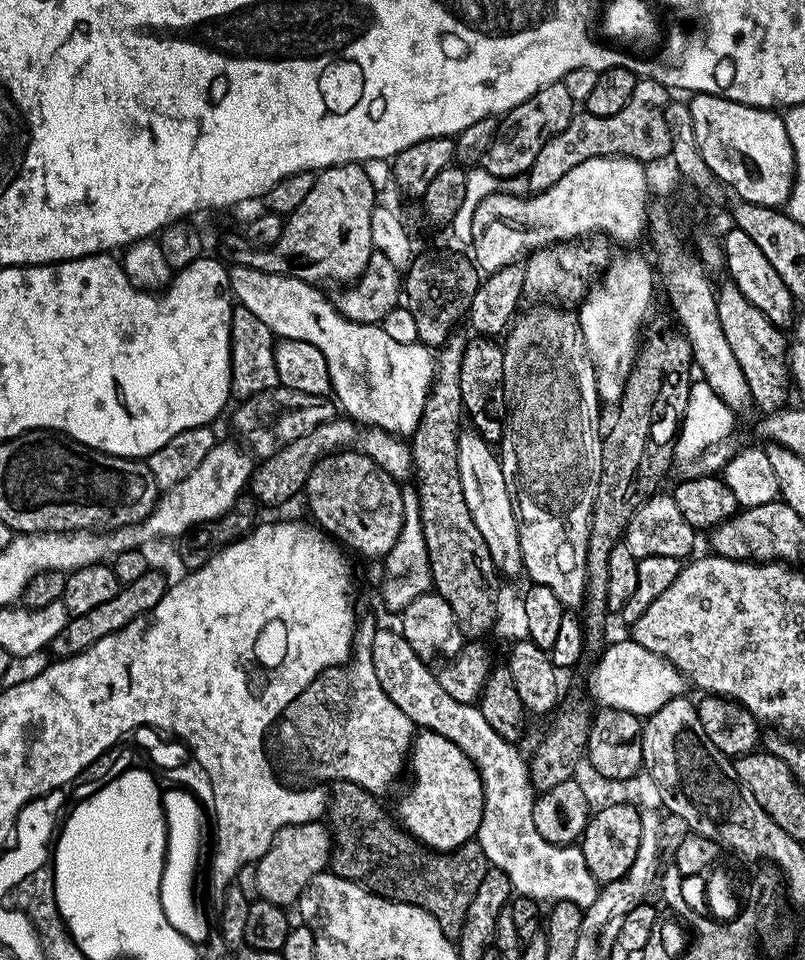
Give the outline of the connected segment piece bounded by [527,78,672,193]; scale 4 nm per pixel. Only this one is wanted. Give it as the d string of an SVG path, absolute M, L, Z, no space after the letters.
M640 78L634 86L634 94L630 94L630 102L626 102L626 106L618 110L618 114L573 115L570 126L554 134L554 138L550 138L546 146L538 150L538 158L534 158L527 173L530 193L541 192L554 186L554 182L558 182L562 174L574 170L574 166L582 166L582 162L590 158L629 156L641 162L649 162L648 160L660 160L663 156L664 159L671 157L672 131L670 126L666 126L666 106L669 102L670 92L663 84Z

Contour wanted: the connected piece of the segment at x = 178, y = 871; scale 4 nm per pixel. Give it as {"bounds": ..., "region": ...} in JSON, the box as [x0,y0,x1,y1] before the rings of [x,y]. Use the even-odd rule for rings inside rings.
{"bounds":[161,788,208,943],"region":[[[184,788],[175,794],[168,794],[164,799],[164,821],[167,826],[167,854],[164,859],[163,876],[161,878],[161,906],[167,921],[179,930],[192,943],[203,943],[208,932],[204,921],[200,920],[192,902],[192,884],[196,870],[196,844],[200,836],[200,808],[195,798]]]}

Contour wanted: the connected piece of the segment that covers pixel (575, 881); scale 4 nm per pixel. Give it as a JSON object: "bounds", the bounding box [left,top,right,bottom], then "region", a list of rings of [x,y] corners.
{"bounds":[372,626,598,910],"region":[[[383,626],[377,627],[372,643],[372,661],[374,662],[374,674],[378,674],[378,682],[382,682],[382,690],[398,706],[401,712],[408,715],[409,721],[421,729],[437,732],[465,752],[469,758],[476,763],[476,769],[484,780],[484,803],[489,809],[496,808],[501,804],[500,812],[485,810],[482,814],[482,822],[476,831],[476,841],[482,846],[491,867],[502,870],[512,883],[512,891],[516,896],[528,896],[537,902],[555,902],[565,900],[571,904],[577,904],[582,910],[589,908],[595,902],[598,885],[594,874],[586,866],[586,858],[580,853],[577,845],[561,846],[546,842],[538,829],[534,827],[534,806],[538,792],[532,787],[531,774],[529,772],[529,761],[516,749],[515,743],[504,740],[496,733],[494,726],[486,722],[486,718],[480,713],[476,704],[463,704],[454,702],[446,690],[436,681],[435,671],[427,668],[425,661],[413,650],[410,642],[406,642],[403,632]]]}

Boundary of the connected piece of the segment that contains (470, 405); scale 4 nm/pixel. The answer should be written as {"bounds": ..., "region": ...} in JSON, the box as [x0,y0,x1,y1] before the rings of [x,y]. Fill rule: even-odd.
{"bounds":[461,338,508,445],"region":[[[472,338],[462,354],[461,402],[470,417],[471,427],[489,444],[499,445],[508,421],[508,399],[504,396],[504,349],[495,339]],[[496,343],[496,344],[495,344]]]}

